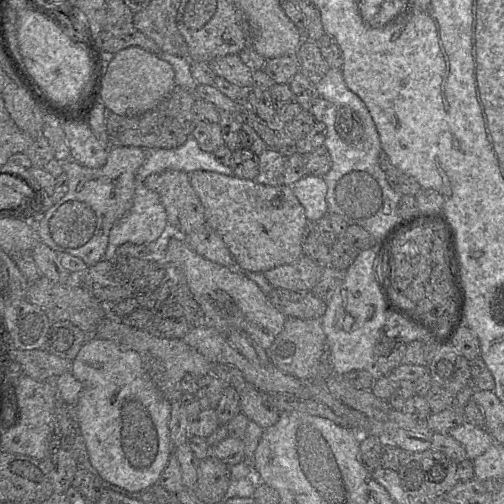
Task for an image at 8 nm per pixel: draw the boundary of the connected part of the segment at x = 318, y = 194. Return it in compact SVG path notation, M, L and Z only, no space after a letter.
M306 175L291 187L305 209L308 223L317 223L327 216L327 184L322 176Z

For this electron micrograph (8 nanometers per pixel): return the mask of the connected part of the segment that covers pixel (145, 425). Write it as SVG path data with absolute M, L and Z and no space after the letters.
M89 336L72 360L71 373L82 384L76 403L78 427L99 476L129 492L157 484L174 449L169 429L171 402L150 378L139 353Z

